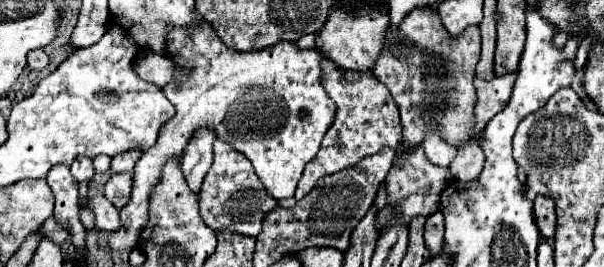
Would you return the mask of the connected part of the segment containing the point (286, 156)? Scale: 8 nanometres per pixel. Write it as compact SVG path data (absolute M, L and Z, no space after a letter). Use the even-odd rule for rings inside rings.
M200 22L194 28L168 28L170 40L166 54L180 66L180 74L164 86L166 98L174 104L176 114L172 120L166 122L162 128L162 136L158 136L158 144L144 152L134 168L134 186L132 186L132 200L128 208L120 210L122 228L112 232L108 244L112 250L132 250L138 242L138 232L148 222L148 202L150 190L158 184L158 176L162 172L162 164L170 160L170 156L182 156L182 148L186 148L186 140L190 140L190 132L198 126L214 126L218 138L230 142L238 152L242 152L254 166L256 174L260 176L266 190L282 200L292 198L296 192L296 184L304 172L304 166L318 154L322 136L330 128L330 120L334 120L334 102L326 96L326 90L320 84L322 68L320 60L324 58L318 50L300 50L296 42L276 44L274 48L264 48L262 52L234 52L226 48L218 36L214 36L214 28L210 24ZM300 108L308 110L306 118L300 118Z

